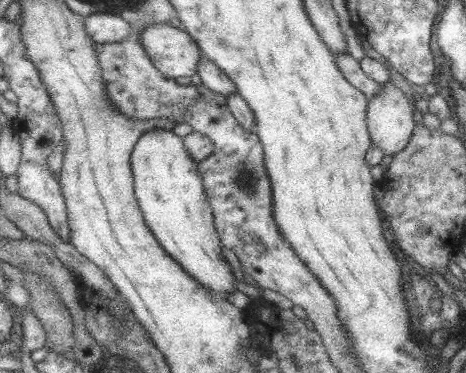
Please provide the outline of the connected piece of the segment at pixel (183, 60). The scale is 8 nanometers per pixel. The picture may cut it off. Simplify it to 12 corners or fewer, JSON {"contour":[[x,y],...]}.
{"contour":[[154,25],[141,42],[165,75],[199,74],[203,49],[184,27]]}

